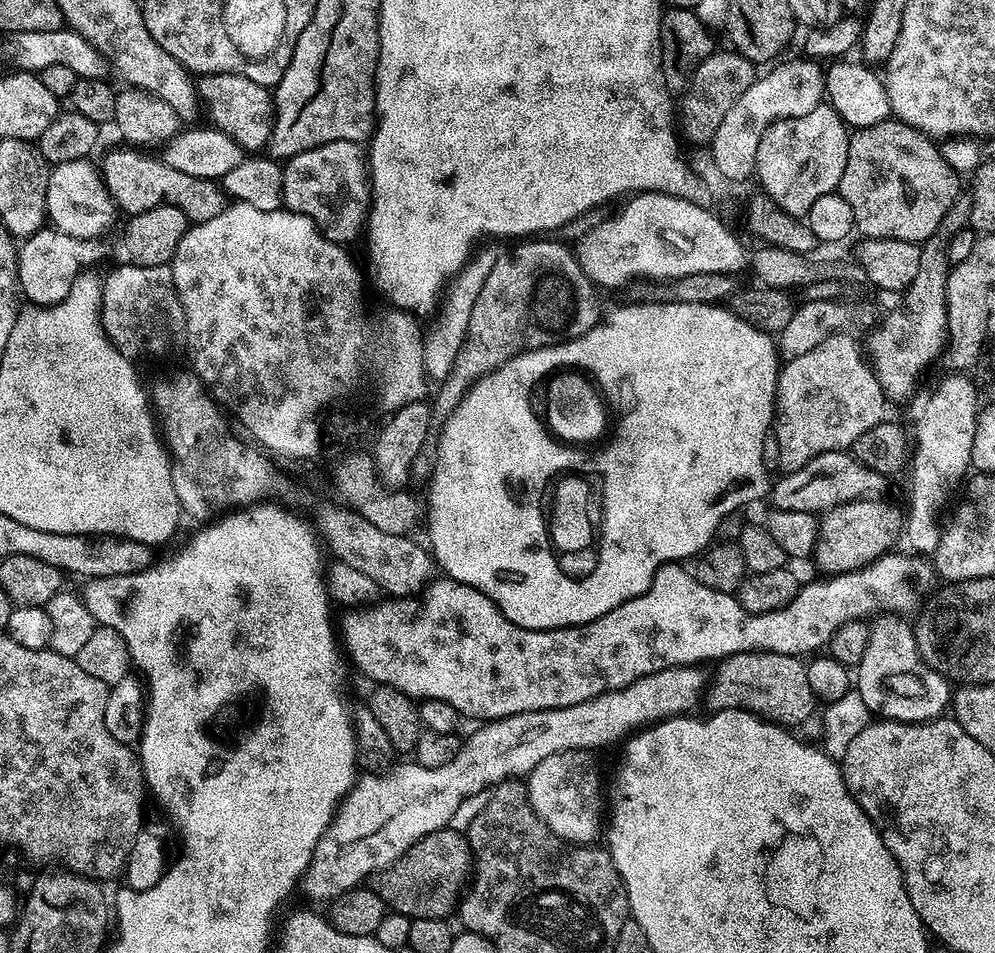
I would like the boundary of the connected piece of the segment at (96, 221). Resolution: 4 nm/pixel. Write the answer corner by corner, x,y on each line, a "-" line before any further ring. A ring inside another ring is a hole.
87,159
55,165
48,173
46,190
47,219
51,227
57,232
83,240
103,237
103,232
112,224
112,215
117,215
118,212
104,185
103,177
98,173
97,165
95,168
92,163
91,159

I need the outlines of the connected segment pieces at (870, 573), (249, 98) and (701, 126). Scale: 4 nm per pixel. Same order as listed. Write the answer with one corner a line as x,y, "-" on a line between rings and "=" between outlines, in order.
893,550
887,556
879,556
873,564
867,564
865,568
859,568
853,572
837,572
829,575
827,578
820,578
824,580
812,580
809,584
805,583
797,590
796,597
790,602
786,602
786,606
782,606
778,610
770,610
766,614
747,612
740,605
739,599
731,592
719,592
718,590
710,590
710,586
702,586
702,582
698,582
695,575
689,569
688,572
684,569
687,567
683,563
664,564
663,567
656,571
646,591
638,594
638,598
630,598
626,602
622,602
622,606
614,606
614,610
610,610
610,614
602,614
602,618
598,618
589,624
579,624
573,628
555,628
554,630
526,630
522,626
510,622
510,618
506,618
501,614
495,602
490,598
486,598
486,594
482,594
474,586
466,586
457,580
436,578
433,579
431,584
425,587
423,592
417,595
390,598
367,610
349,611
347,613
348,617
344,620
344,628
342,624
342,644
346,649
347,655
350,657
351,663
353,665
356,663
372,679
372,682
376,684
394,686
398,690
402,690
402,694
411,696
417,702
423,702
428,699
438,699
441,702
448,702
461,717
473,716
476,722
501,720
504,716
513,716
514,714
522,714
523,712
541,712
547,708
574,706
578,702
586,702
603,692
613,692
619,688
630,686
630,682
634,682
646,674
654,674
658,670
666,670
674,666
696,666
704,662
700,660
715,660
715,662
720,662
725,656
733,656
739,652
773,652
774,654
790,654
791,656
804,658
809,654
819,653
827,645
831,636
844,623
852,623
855,620
867,621
869,619
868,616
876,618
881,614
891,614
896,618
915,617
925,607
929,597
937,591
938,583
936,584
936,580
938,581
938,573
933,561
927,555
913,554
908,550
903,550
904,552
900,551
=
212,74
200,76
196,82
197,97
206,106
215,127
238,142
245,151
256,152
272,139
272,121
274,119
274,96
258,82
240,74
=
717,50
710,54
710,58
706,58
706,62
702,62
702,66
698,66
698,70
692,75
692,83
688,85
683,93
682,99
678,104
678,120
682,125
682,130
688,134
689,138
694,140
695,145
708,146
711,145
714,134
718,134
718,126
722,126
722,118
726,118
726,110
730,110
730,106
734,106
734,102
738,102
738,98
742,98
742,94
746,94
746,90
756,81
758,75
757,65
746,59
741,52
735,50

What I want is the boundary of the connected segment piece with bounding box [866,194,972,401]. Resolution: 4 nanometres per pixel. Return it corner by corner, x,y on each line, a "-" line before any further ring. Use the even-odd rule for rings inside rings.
968,194
958,195
954,202
950,202
950,210
946,210
942,222
938,222
938,230
934,230
934,234
930,234
930,238
920,245
918,274
914,274
914,282
910,282
903,297
904,309
890,313
884,325
868,340
867,359
889,401
906,399
915,390
920,371
939,351
941,353
945,349
948,336
946,282
950,271
948,247
954,234
969,227
971,205
972,198

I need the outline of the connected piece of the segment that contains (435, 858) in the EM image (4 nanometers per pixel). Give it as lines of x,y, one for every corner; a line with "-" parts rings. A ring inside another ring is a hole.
452,826
439,828
418,838
418,842
407,848
395,862
372,873
366,887
382,898
388,910
407,916
411,921
451,917
458,904
458,893
465,887
472,866
472,853
468,851
465,833
454,829

